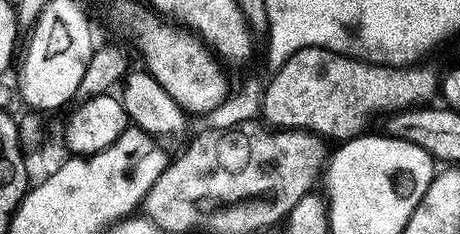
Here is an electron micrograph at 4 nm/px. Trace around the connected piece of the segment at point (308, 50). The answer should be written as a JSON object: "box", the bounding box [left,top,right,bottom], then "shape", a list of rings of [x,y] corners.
{"box":[260,47,436,142],"shape":[[[303,47],[277,67],[274,73],[272,80],[268,80],[265,85],[262,98],[260,112],[267,119],[265,121],[282,130],[314,132],[322,138],[334,138],[336,142],[361,135],[367,129],[368,116],[374,112],[388,114],[426,104],[431,101],[430,95],[434,96],[436,92],[436,77],[426,64],[386,67],[384,64],[371,64],[365,59],[340,55],[322,47]]]}

